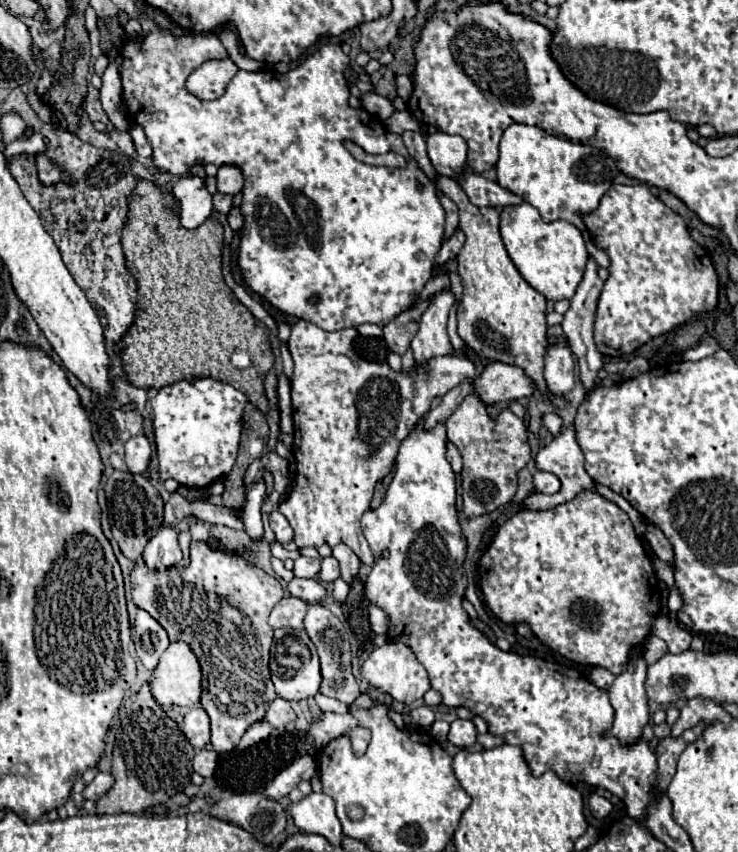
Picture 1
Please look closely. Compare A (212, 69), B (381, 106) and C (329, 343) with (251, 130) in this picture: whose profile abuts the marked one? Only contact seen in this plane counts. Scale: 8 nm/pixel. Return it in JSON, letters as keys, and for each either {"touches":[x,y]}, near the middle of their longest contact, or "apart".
{"A":{"touches":[194,70]},"B":{"touches":[372,115]},"C":{"touches":[322,328]}}

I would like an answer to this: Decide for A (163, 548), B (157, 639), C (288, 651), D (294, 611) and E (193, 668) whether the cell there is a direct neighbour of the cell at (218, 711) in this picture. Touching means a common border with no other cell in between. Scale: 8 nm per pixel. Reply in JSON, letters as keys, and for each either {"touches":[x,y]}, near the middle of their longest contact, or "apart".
{"A":{"touches":[154,569]},"B":{"touches":[157,621]},"C":{"touches":[268,665]},"D":{"touches":[270,612]},"E":{"touches":[198,662]}}

